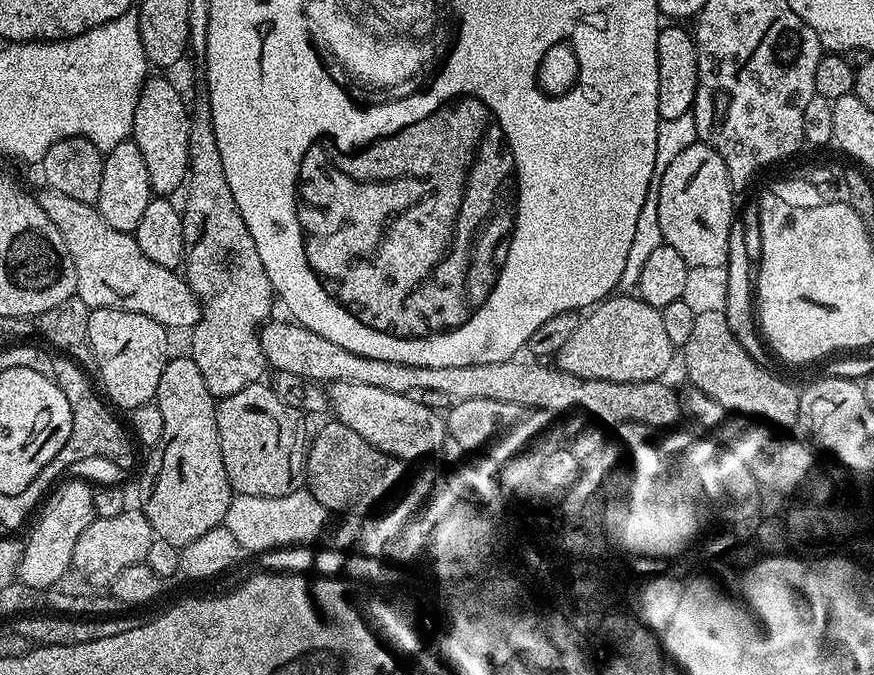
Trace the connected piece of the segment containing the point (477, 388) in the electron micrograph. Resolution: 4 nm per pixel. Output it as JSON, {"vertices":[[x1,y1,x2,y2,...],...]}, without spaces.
{"vertices":[[272,318,260,329,260,345,265,365,278,372,298,374,313,382,358,382,361,386,378,386,378,390,390,390,394,394,419,394,424,390,442,390,448,394,452,402,457,400,473,400,474,398,490,398,494,402,522,404,527,408,542,408,550,414,556,412,585,412,593,416,593,421,604,426,615,426,629,422,646,424,653,430,672,430,677,427,682,416,682,396,679,396,663,379,647,380,646,382,630,382,629,380,591,380,585,376,575,376,563,372,557,366,547,368,544,362,528,362,523,364,520,358,503,360,502,362,486,362,474,366,410,366,402,362,386,362,378,358,366,358,362,354,354,354,350,350,342,350,342,346,334,346,330,338,322,338,322,334,314,334,314,330,303,328,301,324,289,322,287,319]]}

